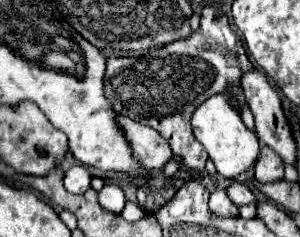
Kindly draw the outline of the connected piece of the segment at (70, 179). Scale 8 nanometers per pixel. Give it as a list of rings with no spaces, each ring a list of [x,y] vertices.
[[[72,165],[66,173],[64,173],[64,187],[70,193],[84,193],[90,189],[90,173],[84,165]]]

